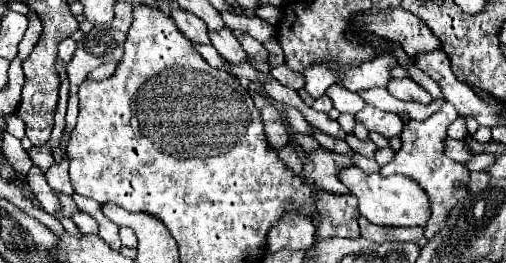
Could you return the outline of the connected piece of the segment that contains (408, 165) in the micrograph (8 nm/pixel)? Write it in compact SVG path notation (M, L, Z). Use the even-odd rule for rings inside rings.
M444 102L444 106L430 116L424 122L408 122L404 126L404 132L400 135L402 146L394 158L380 168L382 176L392 176L392 174L402 174L412 178L414 182L418 182L422 186L422 190L428 194L430 198L430 220L424 226L424 236L426 240L432 240L442 228L446 228L446 220L448 214L452 212L452 208L456 208L456 204L468 194L468 184L470 184L470 172L466 168L466 164L454 162L446 156L444 152L444 142L448 138L446 130L448 126L458 118L456 108L450 102Z

